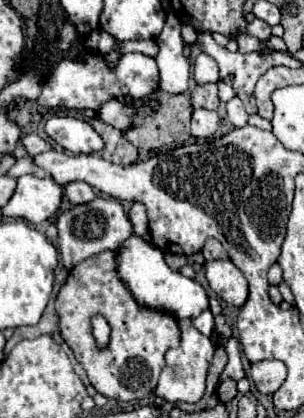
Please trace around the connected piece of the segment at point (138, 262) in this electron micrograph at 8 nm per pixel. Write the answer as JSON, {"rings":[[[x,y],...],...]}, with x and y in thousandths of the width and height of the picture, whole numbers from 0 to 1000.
{"rings":[[[434,565],[395,589],[395,598],[388,598],[388,651],[461,727],[474,727],[487,737],[559,746],[586,766],[592,761],[645,761],[651,751],[664,751],[691,732],[684,703],[664,689],[664,679],[599,660],[592,651],[566,651],[553,641],[553,632],[539,627],[533,603],[487,589],[461,565]]]}

